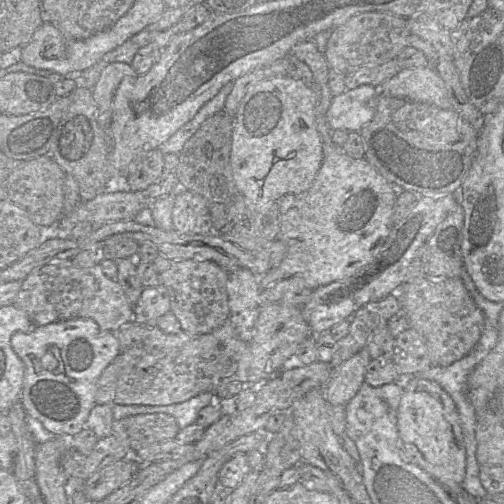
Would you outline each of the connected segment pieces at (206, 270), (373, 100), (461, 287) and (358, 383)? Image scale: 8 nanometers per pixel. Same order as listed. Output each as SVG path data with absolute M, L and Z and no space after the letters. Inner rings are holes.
M182 260L172 261L171 266L159 273L160 284L163 285L169 295L170 311L180 323L181 330L190 335L209 333L220 327L229 316L227 281L229 273L213 261Z
M364 84L334 96L325 115L329 127L359 132L373 119L379 94L377 87Z
M418 277L395 291L406 311L410 328L423 338L433 366L449 366L469 354L477 345L484 327L484 314L460 278Z
M366 348L346 360L336 374L320 388L331 407L346 405L364 383L366 368L371 358Z

